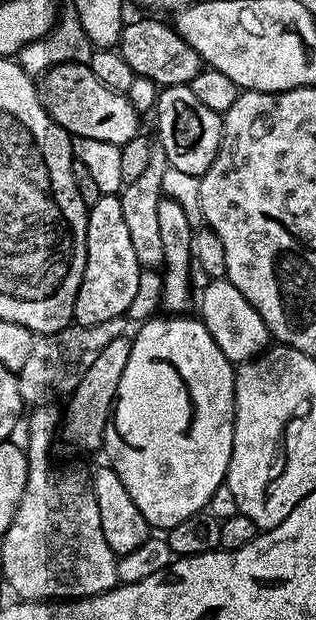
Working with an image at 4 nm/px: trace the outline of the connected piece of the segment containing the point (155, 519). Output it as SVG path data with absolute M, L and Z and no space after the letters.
M154 316L149 321L143 321L137 327L138 335L133 335L130 343L130 355L128 364L124 367L124 376L120 376L120 388L118 397L114 400L114 408L110 416L110 422L106 426L104 439L105 461L124 480L124 488L128 488L128 496L136 500L136 508L148 520L148 524L155 531L165 532L170 530L180 520L188 520L188 516L201 514L209 507L212 500L212 492L220 488L226 481L228 464L232 460L232 436L234 435L234 371L235 363L225 358L224 352L216 348L216 340L208 332L201 317L194 316Z

